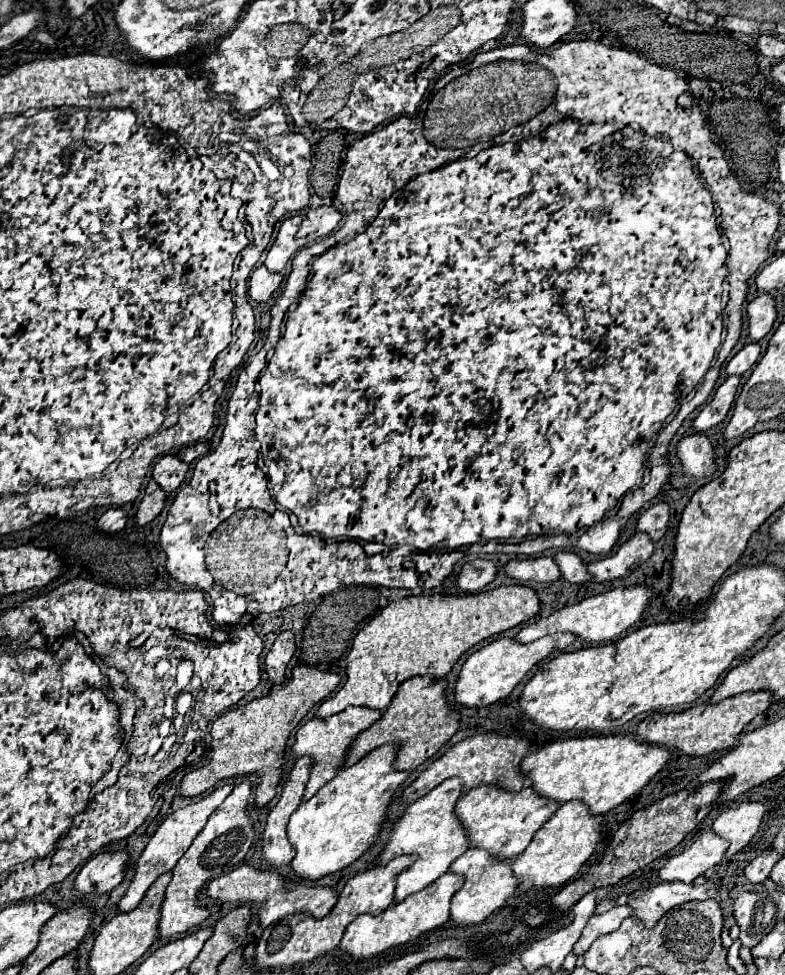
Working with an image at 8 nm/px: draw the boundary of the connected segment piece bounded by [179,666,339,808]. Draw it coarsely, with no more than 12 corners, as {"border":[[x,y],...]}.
{"border":[[297,666],[263,698],[221,714],[211,760],[181,780],[201,796],[253,774],[255,808],[273,800],[285,744],[339,684]]}

